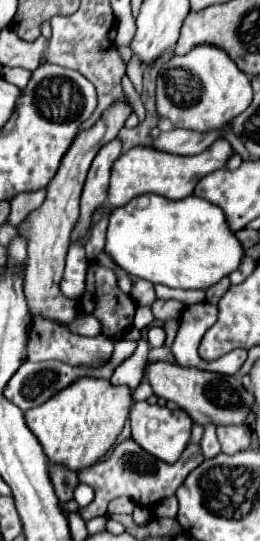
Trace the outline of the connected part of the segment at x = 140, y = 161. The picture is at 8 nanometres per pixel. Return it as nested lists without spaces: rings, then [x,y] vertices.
[[[218,139],[210,145],[210,149],[194,155],[194,157],[182,157],[182,155],[170,155],[166,151],[158,151],[152,145],[136,145],[130,151],[122,153],[120,159],[114,161],[112,173],[110,173],[110,187],[108,187],[108,205],[112,209],[126,205],[130,199],[144,195],[144,193],[158,193],[168,199],[184,199],[192,195],[196,183],[226,165],[226,159],[232,155],[232,147],[226,139]]]

